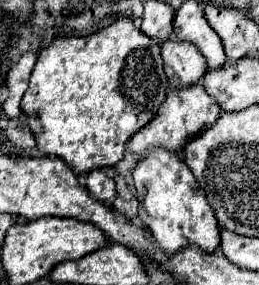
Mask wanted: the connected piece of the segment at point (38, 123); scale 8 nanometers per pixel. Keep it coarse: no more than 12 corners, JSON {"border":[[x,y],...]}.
{"border":[[127,17],[39,53],[21,111],[75,175],[159,111],[159,45]]}

